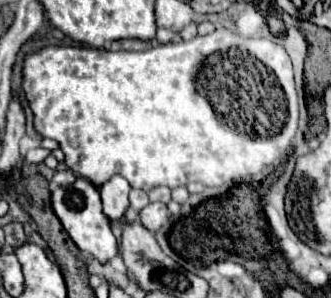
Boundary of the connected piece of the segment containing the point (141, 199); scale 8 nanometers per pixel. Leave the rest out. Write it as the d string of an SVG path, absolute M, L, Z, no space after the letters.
M131 189L129 201L131 201L131 209L135 209L135 211L141 211L141 207L145 207L149 203L147 193L141 191L141 189Z

